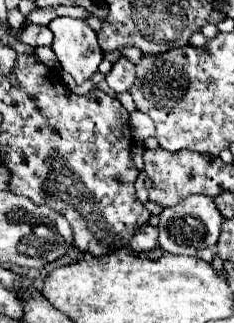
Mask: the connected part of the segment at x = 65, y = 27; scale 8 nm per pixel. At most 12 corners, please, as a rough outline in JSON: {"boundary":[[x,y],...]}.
{"boundary":[[57,17],[51,49],[75,83],[103,61],[87,21]]}

